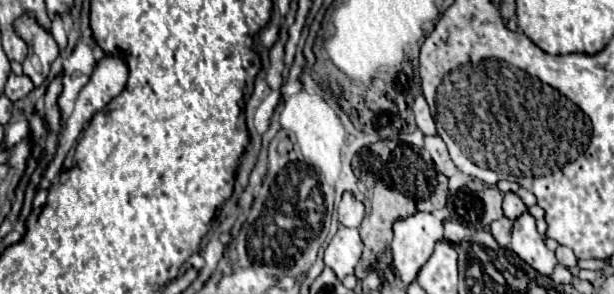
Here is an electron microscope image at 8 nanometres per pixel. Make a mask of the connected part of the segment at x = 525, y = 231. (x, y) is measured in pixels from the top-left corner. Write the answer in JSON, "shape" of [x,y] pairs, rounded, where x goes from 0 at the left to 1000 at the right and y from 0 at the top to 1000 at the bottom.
{"shape":[[[858,721],[852,735],[845,735],[845,748],[836,755],[832,850],[852,891],[858,891],[868,918],[875,918],[884,939],[897,939],[901,918],[904,918],[904,905],[907,905],[904,857],[897,857],[888,837],[884,810],[875,796],[871,741],[862,735]]]}

